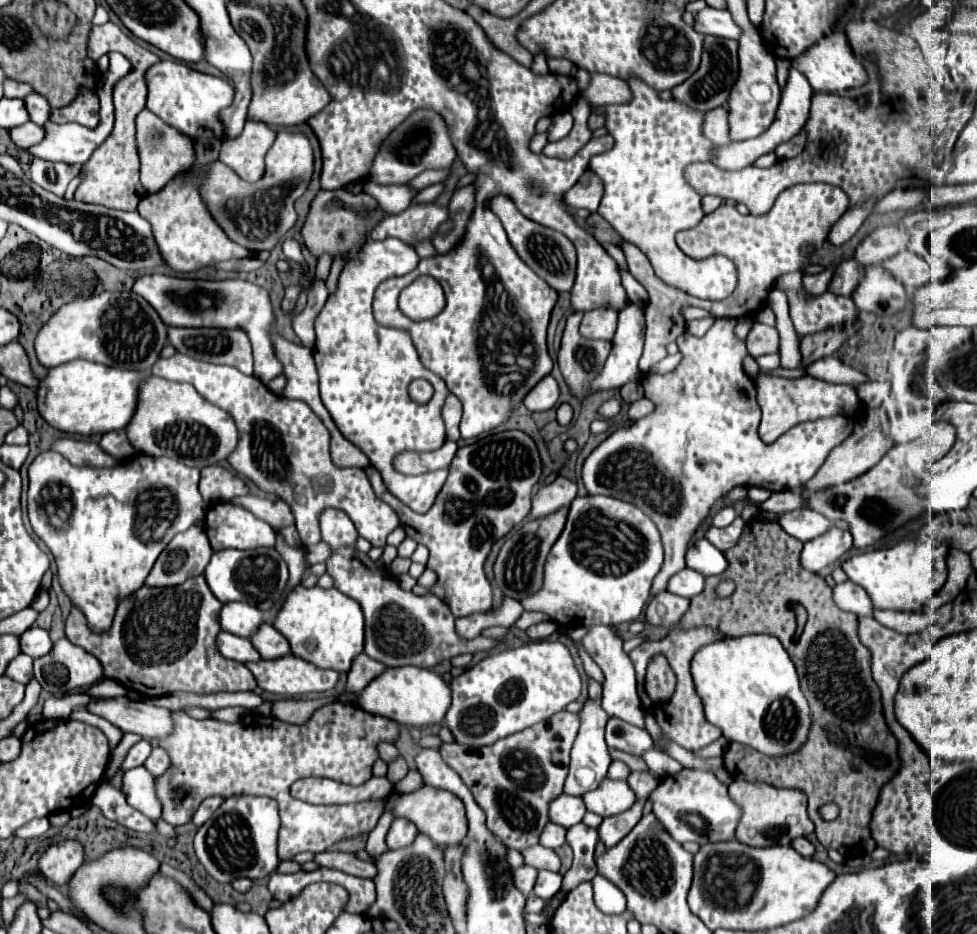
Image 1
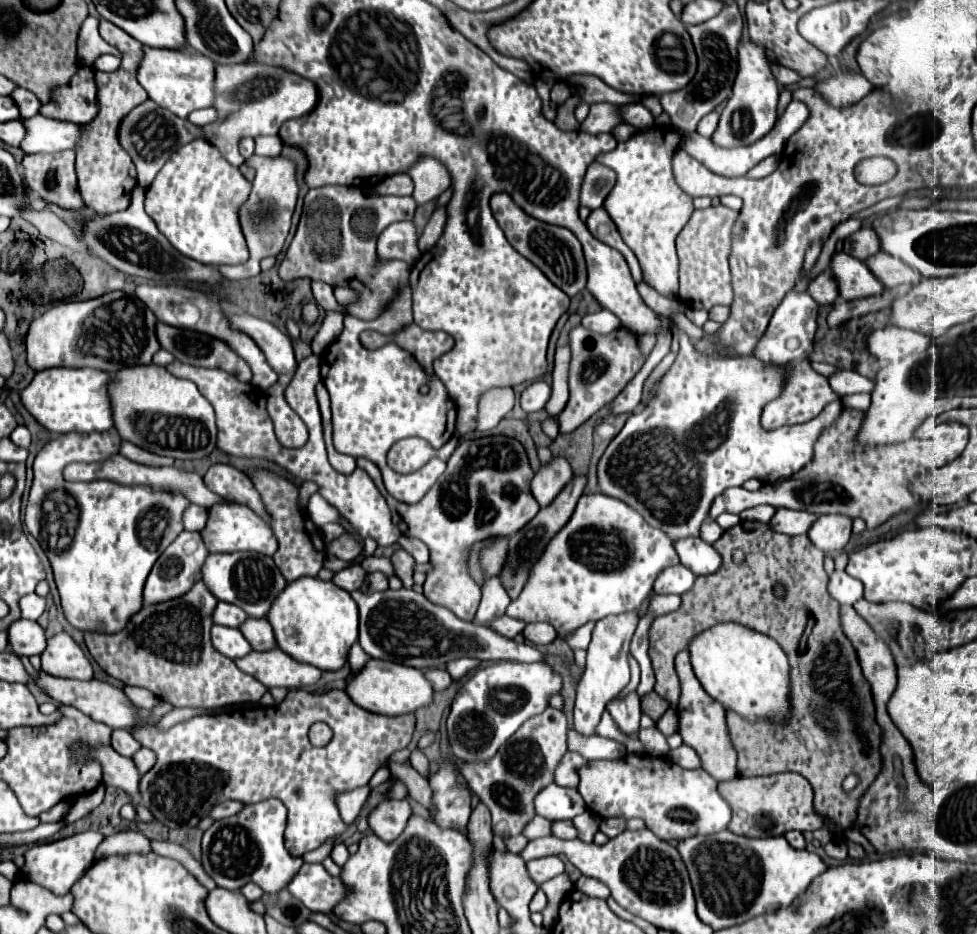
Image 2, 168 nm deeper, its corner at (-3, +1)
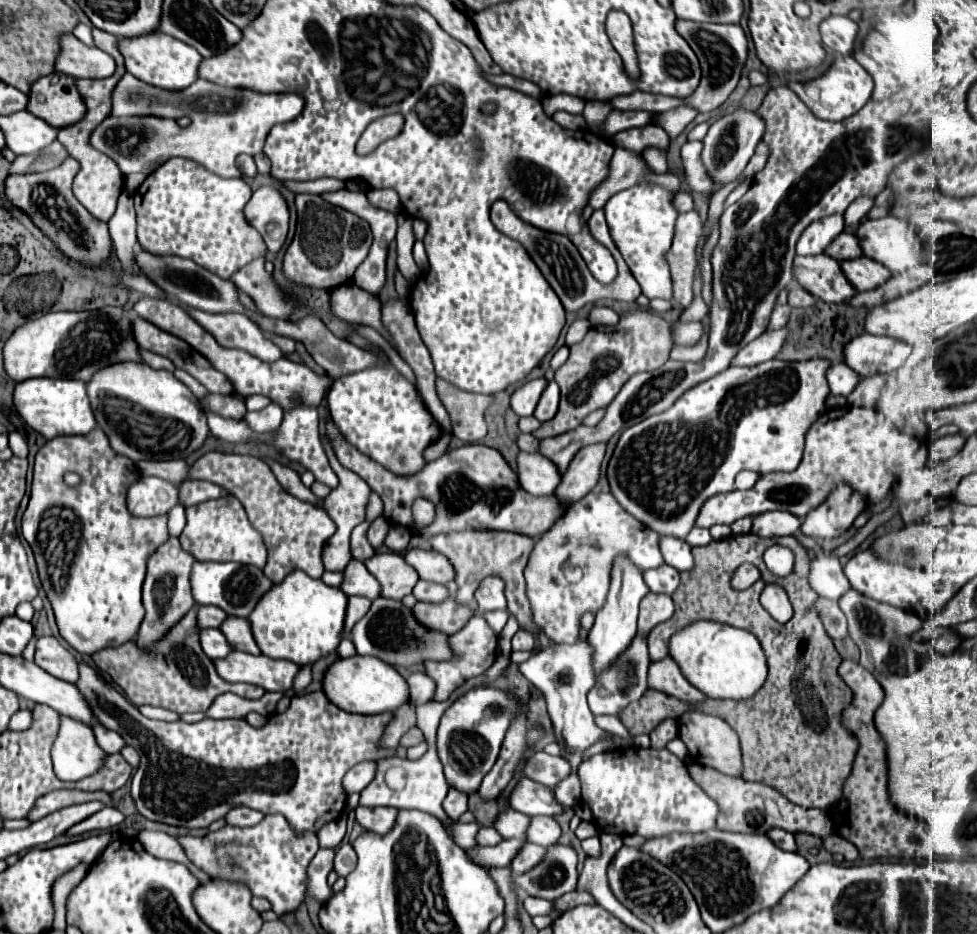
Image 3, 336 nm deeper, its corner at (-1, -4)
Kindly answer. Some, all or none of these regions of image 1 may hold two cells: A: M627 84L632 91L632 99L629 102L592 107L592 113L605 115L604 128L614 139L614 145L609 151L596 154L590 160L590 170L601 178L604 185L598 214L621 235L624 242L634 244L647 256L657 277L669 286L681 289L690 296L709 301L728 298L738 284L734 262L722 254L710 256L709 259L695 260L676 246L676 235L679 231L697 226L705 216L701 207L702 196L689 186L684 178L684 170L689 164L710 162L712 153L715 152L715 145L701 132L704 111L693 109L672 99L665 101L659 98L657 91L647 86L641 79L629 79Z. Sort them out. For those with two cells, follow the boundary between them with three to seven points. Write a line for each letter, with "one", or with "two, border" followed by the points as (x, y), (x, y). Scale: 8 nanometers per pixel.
A: one

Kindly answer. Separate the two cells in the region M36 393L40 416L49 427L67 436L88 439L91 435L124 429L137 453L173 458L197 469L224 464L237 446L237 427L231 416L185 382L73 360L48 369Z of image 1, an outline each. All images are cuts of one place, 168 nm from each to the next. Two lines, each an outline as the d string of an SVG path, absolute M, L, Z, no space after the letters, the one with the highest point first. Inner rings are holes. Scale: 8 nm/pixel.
M73 360L48 369L36 388L37 410L49 427L67 436L88 439L95 434L107 434L128 426L136 410L140 385L148 373L110 368L98 362Z
M152 374L140 385L136 410L124 430L137 453L173 458L197 469L224 464L238 441L231 416L205 400L192 384L172 382Z

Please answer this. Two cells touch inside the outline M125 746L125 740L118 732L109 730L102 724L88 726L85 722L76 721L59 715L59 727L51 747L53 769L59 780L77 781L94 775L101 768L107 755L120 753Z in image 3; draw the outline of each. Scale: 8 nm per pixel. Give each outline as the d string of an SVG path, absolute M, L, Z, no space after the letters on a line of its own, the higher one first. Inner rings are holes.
M59 715L59 727L51 747L53 769L59 780L77 781L94 775L101 768L107 755L99 749L91 726L85 722L76 721Z
M93 724L92 732L94 732L94 737L96 743L98 743L99 749L103 750L103 753L110 755L114 753L120 753L122 747L125 746L125 740L118 732L114 730L109 730L102 726L102 724Z

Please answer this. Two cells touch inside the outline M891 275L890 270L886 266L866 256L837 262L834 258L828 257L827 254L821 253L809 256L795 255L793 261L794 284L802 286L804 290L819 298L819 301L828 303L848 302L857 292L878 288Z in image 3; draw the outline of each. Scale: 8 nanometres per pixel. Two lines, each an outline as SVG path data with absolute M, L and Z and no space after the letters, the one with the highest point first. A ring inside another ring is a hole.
M825 253L795 255L793 281L823 302L848 302L857 294L854 285L842 273L840 263Z
M866 256L839 263L846 280L849 280L850 284L854 285L857 292L874 290L892 275L886 266Z

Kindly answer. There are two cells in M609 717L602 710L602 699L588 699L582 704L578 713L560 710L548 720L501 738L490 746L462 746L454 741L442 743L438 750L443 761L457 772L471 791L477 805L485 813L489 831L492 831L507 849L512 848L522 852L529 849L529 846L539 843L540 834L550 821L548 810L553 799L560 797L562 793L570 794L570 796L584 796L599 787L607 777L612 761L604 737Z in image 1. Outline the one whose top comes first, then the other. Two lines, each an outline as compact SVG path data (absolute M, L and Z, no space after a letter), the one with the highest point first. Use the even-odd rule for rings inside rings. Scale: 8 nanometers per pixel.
M602 699L585 700L577 716L580 722L579 731L577 731L577 737L571 747L570 764L563 789L563 793L570 794L570 796L584 796L599 787L607 777L612 761L604 737L605 727L610 716L602 710Z
M560 710L548 720L511 734L506 738L501 738L490 746L462 746L457 745L457 742L454 741L453 743L442 743L438 748L443 761L457 772L471 791L477 805L485 813L489 831L492 831L507 849L512 848L522 852L522 850L529 849L529 846L539 843L540 834L550 821L549 804L563 793L570 764L571 747L577 737L579 725L577 713Z

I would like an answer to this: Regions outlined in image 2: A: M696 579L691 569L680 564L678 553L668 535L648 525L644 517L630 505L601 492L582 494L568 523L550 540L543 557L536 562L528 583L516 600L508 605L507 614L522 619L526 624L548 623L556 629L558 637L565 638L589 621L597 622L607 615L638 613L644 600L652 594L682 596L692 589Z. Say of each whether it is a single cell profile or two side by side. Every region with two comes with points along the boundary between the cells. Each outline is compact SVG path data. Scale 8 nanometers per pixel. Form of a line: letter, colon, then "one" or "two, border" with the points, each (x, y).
A: two, border (679, 564), (667, 566), (655, 578), (652, 585), (653, 593)

